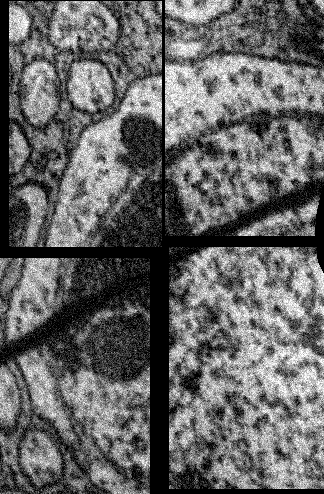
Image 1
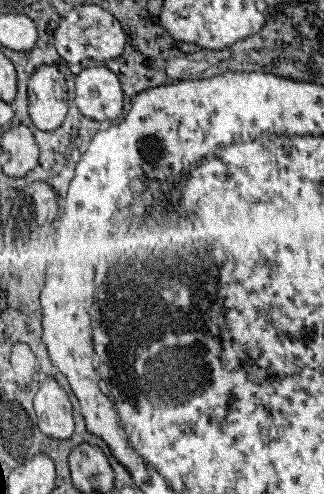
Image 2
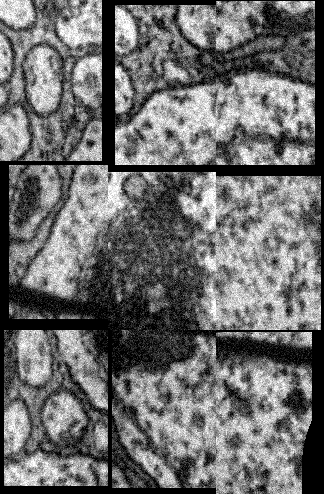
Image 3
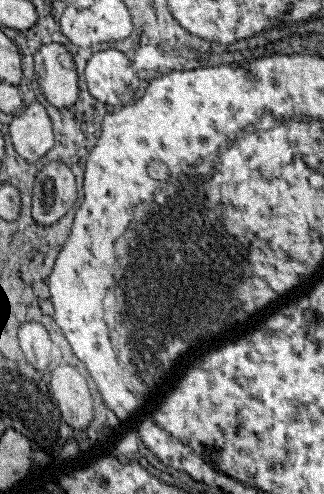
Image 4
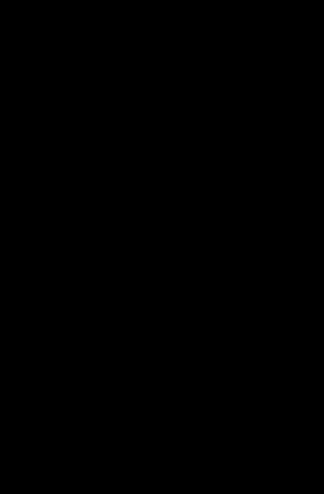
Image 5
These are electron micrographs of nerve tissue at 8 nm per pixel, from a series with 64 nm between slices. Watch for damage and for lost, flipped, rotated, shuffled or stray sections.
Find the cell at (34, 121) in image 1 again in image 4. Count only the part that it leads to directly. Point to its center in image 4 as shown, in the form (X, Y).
(55, 67)

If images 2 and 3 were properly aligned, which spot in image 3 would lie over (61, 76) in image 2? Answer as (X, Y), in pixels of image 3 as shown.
(60, 63)

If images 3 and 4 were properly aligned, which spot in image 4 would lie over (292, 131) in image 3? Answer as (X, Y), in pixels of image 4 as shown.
(318, 111)

